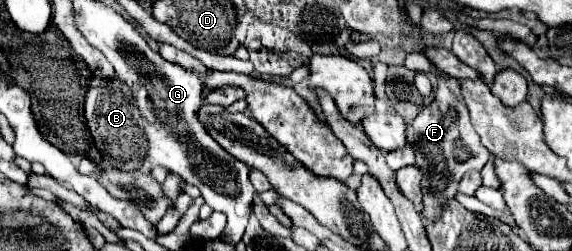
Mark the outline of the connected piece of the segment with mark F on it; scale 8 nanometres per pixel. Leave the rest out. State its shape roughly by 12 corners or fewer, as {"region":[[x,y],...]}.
{"region":[[455,77],[407,125],[423,171],[423,213],[437,219],[481,145]]}

